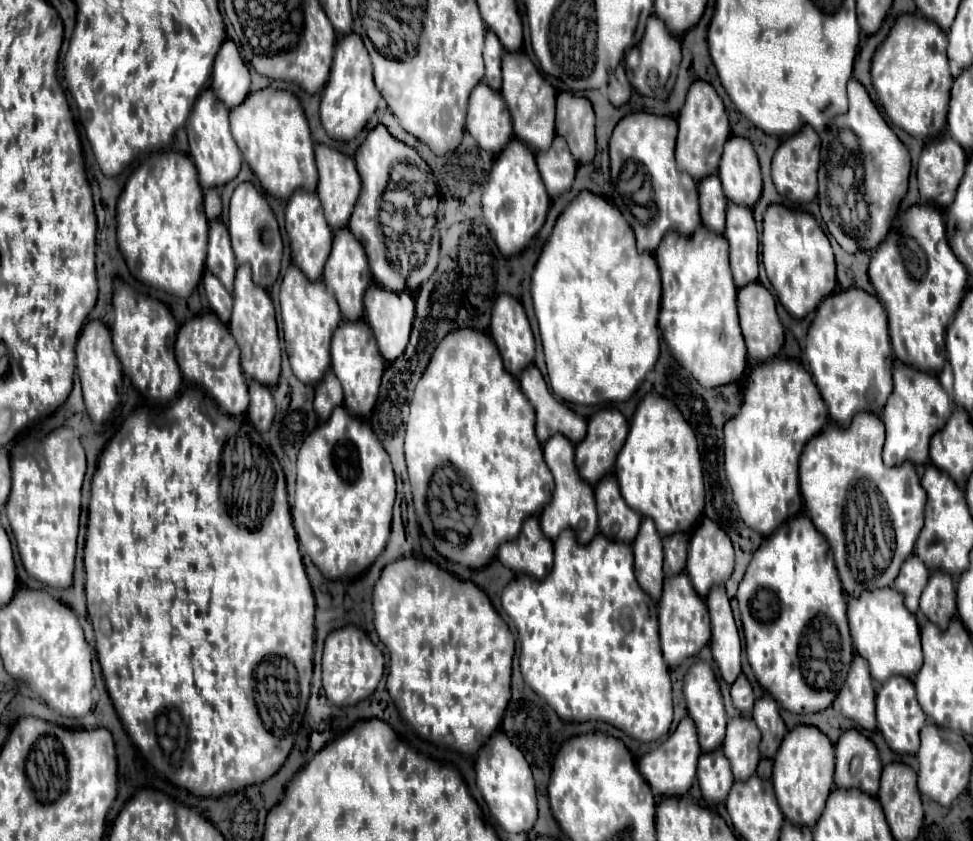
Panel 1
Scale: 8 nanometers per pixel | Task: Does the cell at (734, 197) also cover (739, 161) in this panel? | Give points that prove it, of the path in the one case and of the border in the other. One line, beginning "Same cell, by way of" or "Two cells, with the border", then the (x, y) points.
Same cell, by way of (737, 191)

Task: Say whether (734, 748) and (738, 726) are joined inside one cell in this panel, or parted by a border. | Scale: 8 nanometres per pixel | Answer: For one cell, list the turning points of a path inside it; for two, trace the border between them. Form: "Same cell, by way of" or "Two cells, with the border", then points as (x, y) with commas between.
Same cell, by way of (734, 737)

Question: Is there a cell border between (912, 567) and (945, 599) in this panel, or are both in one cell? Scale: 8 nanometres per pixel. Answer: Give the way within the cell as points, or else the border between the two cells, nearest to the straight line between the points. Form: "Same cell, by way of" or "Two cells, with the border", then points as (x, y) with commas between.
Two cells, with the border (919, 615), (920, 598), (922, 592), (925, 590), (925, 587), (927, 586), (927, 583), (929, 582), (930, 572)

